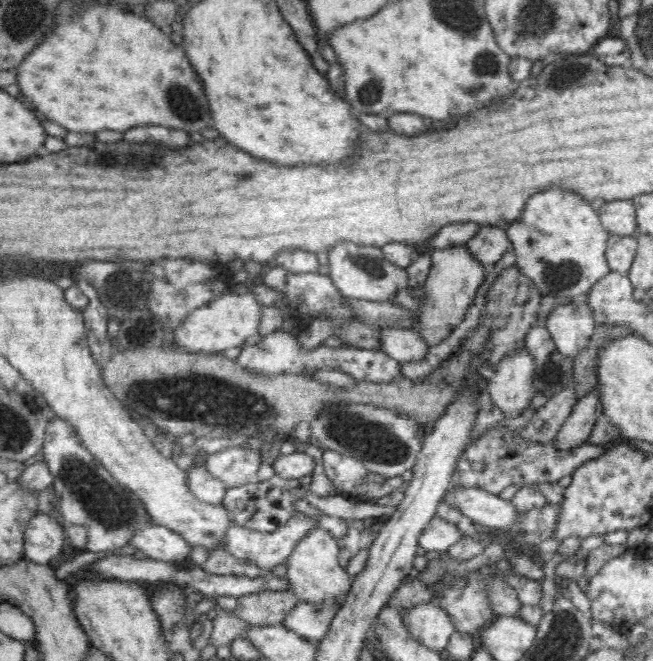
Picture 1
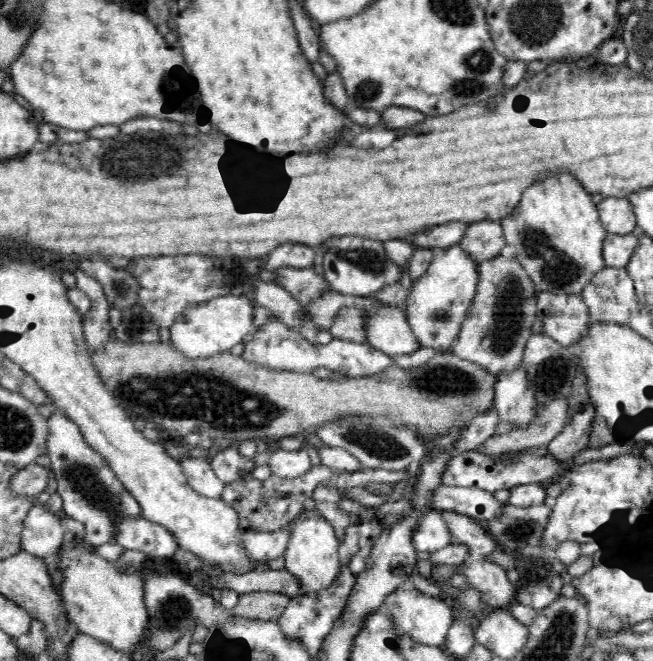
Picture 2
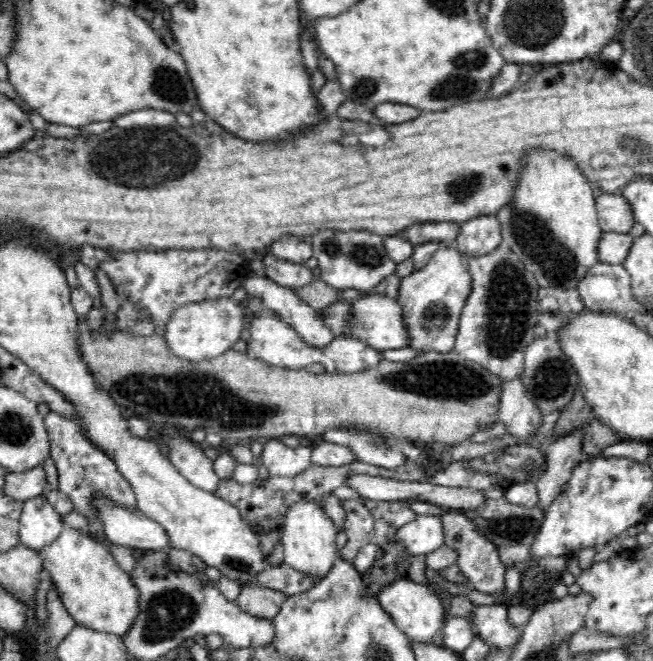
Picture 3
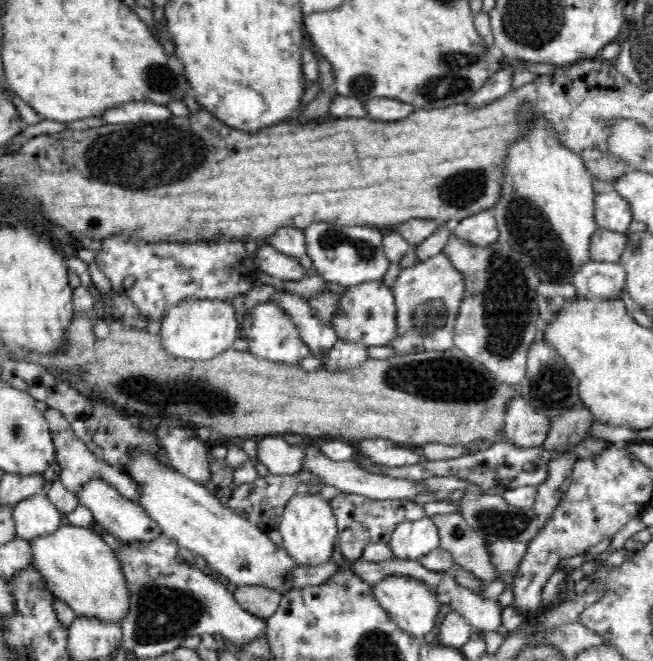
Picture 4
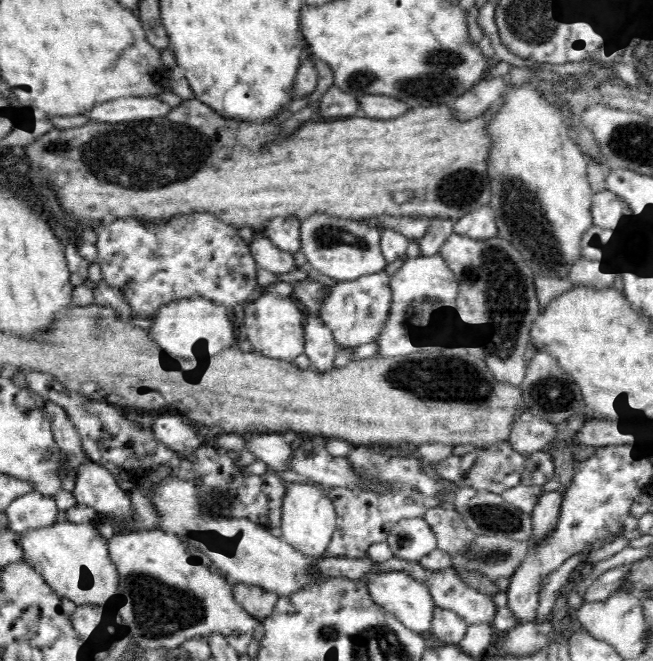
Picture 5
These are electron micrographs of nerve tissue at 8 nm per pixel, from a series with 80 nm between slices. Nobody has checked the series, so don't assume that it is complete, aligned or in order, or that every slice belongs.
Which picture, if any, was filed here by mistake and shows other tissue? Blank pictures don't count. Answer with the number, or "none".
none

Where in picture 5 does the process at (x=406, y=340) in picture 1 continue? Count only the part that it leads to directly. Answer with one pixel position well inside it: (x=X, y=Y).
(x=356, y=311)

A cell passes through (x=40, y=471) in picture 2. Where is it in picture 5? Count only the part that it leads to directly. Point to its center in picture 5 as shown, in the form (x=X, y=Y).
(x=7, y=489)

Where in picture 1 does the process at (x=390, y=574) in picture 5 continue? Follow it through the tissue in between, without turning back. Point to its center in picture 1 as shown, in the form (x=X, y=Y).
(x=428, y=623)

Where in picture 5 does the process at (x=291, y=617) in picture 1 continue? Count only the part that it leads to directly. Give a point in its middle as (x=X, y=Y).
(x=333, y=639)

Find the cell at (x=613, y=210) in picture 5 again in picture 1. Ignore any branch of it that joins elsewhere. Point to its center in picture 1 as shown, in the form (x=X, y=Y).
(x=618, y=218)

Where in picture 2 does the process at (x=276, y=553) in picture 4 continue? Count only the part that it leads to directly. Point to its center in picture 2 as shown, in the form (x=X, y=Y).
(x=26, y=311)

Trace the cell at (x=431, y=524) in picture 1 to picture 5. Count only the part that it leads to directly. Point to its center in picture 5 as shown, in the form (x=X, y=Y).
(x=412, y=540)

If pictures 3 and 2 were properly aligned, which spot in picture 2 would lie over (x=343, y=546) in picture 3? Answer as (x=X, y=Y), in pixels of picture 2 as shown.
(x=343, y=546)

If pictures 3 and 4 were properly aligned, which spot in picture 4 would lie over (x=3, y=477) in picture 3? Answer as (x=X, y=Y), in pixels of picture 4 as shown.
(x=3, y=477)

